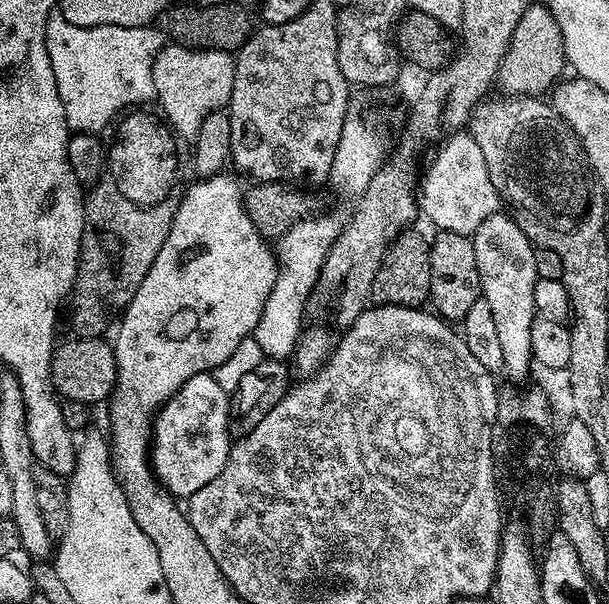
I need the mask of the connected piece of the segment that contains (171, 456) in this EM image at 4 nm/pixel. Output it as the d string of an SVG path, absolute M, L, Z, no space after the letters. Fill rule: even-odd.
M203 371L190 377L156 412L150 444L152 469L173 497L187 497L198 493L202 485L210 485L222 473L233 442L229 392L218 385L215 374Z

